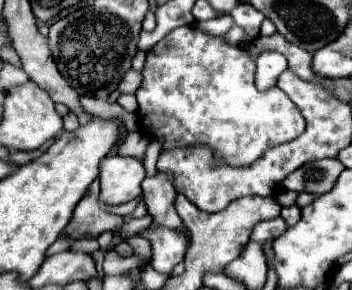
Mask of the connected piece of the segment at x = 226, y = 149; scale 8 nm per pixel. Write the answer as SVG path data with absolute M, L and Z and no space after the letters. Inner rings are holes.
M177 27L147 51L143 83L137 89L137 115L141 117L141 127L145 127L147 135L163 137L163 149L209 145L231 165L251 165L267 149L293 141L305 131L305 119L301 119L301 113L291 99L279 89L269 89L265 93L257 91L253 79L255 59L249 59L249 53L243 47L227 45L221 37L211 37L195 27Z

